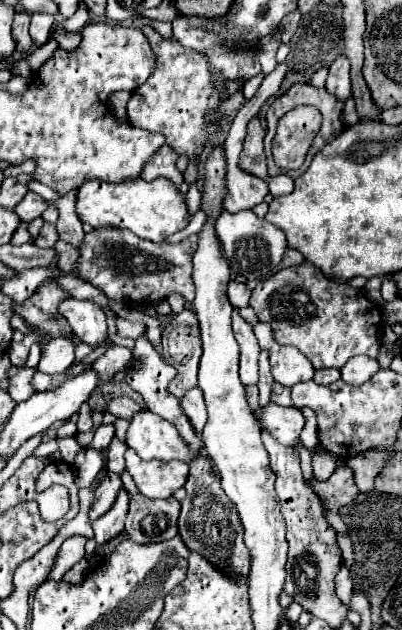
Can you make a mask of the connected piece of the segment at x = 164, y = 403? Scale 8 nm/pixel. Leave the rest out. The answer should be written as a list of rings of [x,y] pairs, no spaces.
[[[137,339],[135,347],[133,347],[133,357],[143,357],[143,365],[139,365],[139,373],[135,373],[135,377],[131,377],[131,381],[127,381],[127,383],[129,383],[135,391],[139,391],[139,393],[143,395],[145,405],[151,407],[153,413],[157,413],[159,417],[163,417],[165,421],[169,421],[171,425],[175,425],[175,429],[179,431],[179,435],[183,437],[185,445],[191,449],[193,455],[203,453],[203,455],[207,457],[207,453],[205,453],[205,445],[203,445],[203,441],[199,439],[199,435],[195,433],[191,421],[189,421],[187,415],[183,413],[183,409],[179,407],[179,401],[167,393],[167,385],[175,379],[177,369],[171,367],[171,365],[167,365],[167,363],[161,359],[161,353],[155,351],[153,345],[151,345],[147,339]]]

